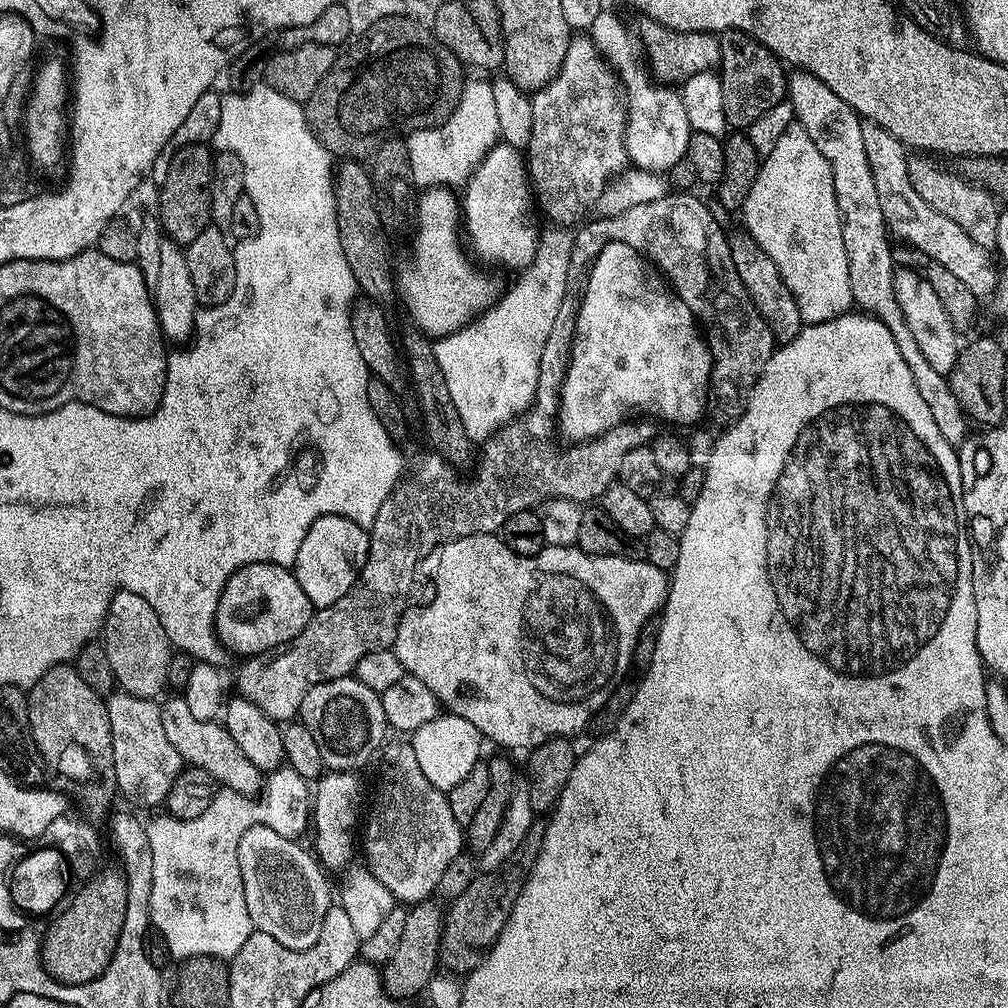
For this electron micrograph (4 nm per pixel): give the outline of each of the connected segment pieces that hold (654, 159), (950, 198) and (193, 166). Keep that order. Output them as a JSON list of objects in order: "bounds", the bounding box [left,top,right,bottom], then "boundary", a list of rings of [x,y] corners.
[{"bounds":[590,10,693,173],"boundary":[[[601,10],[598,18],[594,18],[590,35],[596,41],[600,55],[612,65],[619,77],[626,97],[628,125],[624,131],[624,145],[629,161],[641,172],[667,173],[674,162],[687,157],[688,143],[693,134],[679,91],[667,83],[657,82],[649,69],[643,63],[639,64],[642,60],[641,41],[635,31],[628,29],[627,22],[618,13]]]},{"bounds":[908,154,1002,250],"boundary":[[[912,154],[908,157],[908,169],[910,170],[910,182],[914,185],[914,190],[934,206],[950,222],[955,222],[957,226],[962,226],[962,230],[973,242],[978,242],[978,246],[989,250],[995,249],[995,234],[997,233],[998,218],[1002,211],[1001,205],[996,205],[997,197],[983,183],[975,184],[972,180],[967,180],[964,176],[959,176],[956,172],[951,172],[948,168],[943,168],[939,164],[939,159],[928,154]]]},{"bounds":[158,144,213,246],"boundary":[[[208,144],[182,146],[170,162],[166,182],[159,185],[160,210],[158,217],[163,235],[174,243],[187,246],[212,224],[210,210],[210,182],[212,181],[213,149]]]}]

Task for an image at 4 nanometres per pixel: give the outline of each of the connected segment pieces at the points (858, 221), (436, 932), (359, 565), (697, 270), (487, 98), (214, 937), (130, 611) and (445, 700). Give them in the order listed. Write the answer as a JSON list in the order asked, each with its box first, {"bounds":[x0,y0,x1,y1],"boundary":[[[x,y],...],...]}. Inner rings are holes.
[{"bounds":[786,70,969,446],"boundary":[[[803,70],[793,73],[793,76],[791,73],[787,77],[786,94],[792,105],[795,123],[801,124],[806,134],[810,134],[814,146],[822,150],[822,158],[830,162],[830,174],[834,174],[834,194],[838,198],[838,210],[842,218],[842,242],[846,242],[846,258],[850,262],[852,303],[861,313],[873,316],[886,326],[886,330],[890,330],[890,334],[894,334],[894,342],[898,342],[898,350],[906,366],[910,366],[910,374],[914,374],[914,386],[918,386],[918,394],[926,401],[942,438],[959,446],[969,439],[968,416],[958,398],[954,398],[947,375],[934,370],[934,366],[930,366],[929,360],[922,355],[918,342],[914,342],[914,334],[910,334],[910,326],[906,326],[902,306],[898,306],[898,298],[894,296],[894,274],[897,270],[892,261],[894,244],[878,202],[874,174],[870,174],[870,162],[866,159],[862,142],[862,117],[814,74]]]},{"bounds":[383,898,446,1000],"boundary":[[[432,898],[422,900],[409,909],[401,941],[393,957],[383,965],[384,988],[396,999],[410,1000],[419,993],[421,995],[437,973],[446,914],[434,901]]]},{"bounds":[294,516,369,609],"boundary":[[[319,516],[310,530],[306,530],[306,538],[302,538],[302,546],[298,546],[294,565],[298,586],[302,586],[306,598],[310,598],[313,609],[334,606],[338,598],[347,594],[356,585],[369,554],[369,529],[358,526],[358,522],[345,516]]]},{"bounds":[564,194,778,418],"boundary":[[[669,194],[658,198],[658,202],[630,206],[622,214],[589,219],[572,238],[568,289],[564,296],[576,296],[576,280],[588,279],[588,269],[605,244],[629,244],[659,269],[702,325],[712,355],[710,392],[714,404],[728,418],[735,418],[743,412],[745,401],[766,370],[766,362],[770,362],[778,341],[754,306],[746,286],[742,286],[730,254],[728,236],[707,208],[709,205],[692,194],[676,195],[680,196]]]},{"bounds":[421,79,501,189],"boundary":[[[486,79],[472,80],[463,85],[460,99],[455,101],[456,120],[448,128],[424,132],[424,183],[421,189],[437,186],[460,186],[475,172],[486,154],[501,139],[497,107],[491,83]]]},{"bounds":[147,766,310,958],"boundary":[[[281,766],[271,773],[270,783],[259,798],[243,796],[234,790],[221,787],[217,791],[214,802],[210,802],[210,807],[202,810],[198,818],[179,820],[161,814],[154,817],[152,821],[150,819],[147,821],[148,841],[152,855],[148,919],[152,926],[164,931],[168,944],[172,944],[172,953],[179,956],[214,954],[221,958],[231,958],[238,954],[238,950],[242,950],[246,938],[250,938],[254,929],[250,910],[246,910],[242,874],[238,870],[238,842],[240,836],[246,834],[246,830],[250,830],[250,826],[255,824],[270,826],[283,836],[300,838],[304,828],[306,832],[310,824],[309,781],[302,779],[294,769]]]},{"bounds":[102,590,174,698],"boundary":[[[123,590],[114,594],[108,607],[108,614],[102,621],[102,643],[106,655],[110,657],[110,670],[114,670],[116,683],[123,691],[132,696],[149,698],[159,697],[165,691],[168,683],[168,663],[174,649],[166,638],[166,630],[162,630],[162,622],[158,622],[158,614],[154,614],[154,606],[150,606],[146,598]]]},{"bounds":[394,535,670,750],"boundary":[[[499,535],[460,536],[443,545],[439,549],[439,556],[440,561],[436,564],[436,593],[425,608],[413,607],[405,611],[398,626],[394,651],[405,673],[418,678],[418,682],[426,682],[426,686],[430,686],[430,690],[445,709],[466,718],[466,722],[474,722],[474,726],[485,741],[493,740],[504,748],[531,750],[547,740],[572,738],[575,737],[575,732],[580,732],[583,728],[585,731],[591,725],[592,715],[611,698],[614,690],[620,687],[627,677],[624,675],[632,664],[632,655],[638,652],[640,633],[663,609],[664,601],[668,598],[670,580],[658,566],[648,563],[645,559],[627,560],[613,556],[591,556],[575,546],[570,548],[545,546],[536,556],[519,556],[504,545]],[[463,688],[473,688],[476,696],[460,696]]]}]

